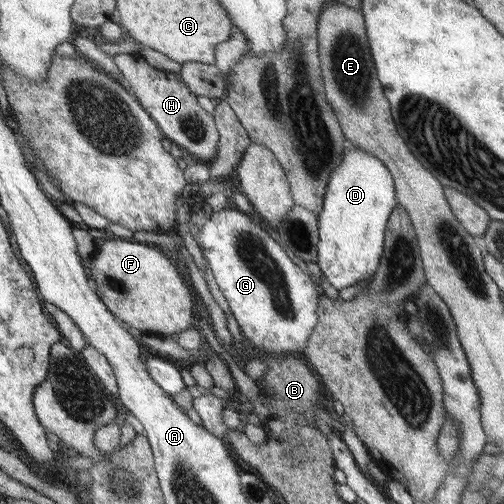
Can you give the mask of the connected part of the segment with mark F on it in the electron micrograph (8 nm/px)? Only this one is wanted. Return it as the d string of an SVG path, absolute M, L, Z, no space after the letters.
M112 239L100 246L91 273L110 310L143 334L175 337L192 326L194 302L190 290L182 282L176 266L162 252L135 240Z

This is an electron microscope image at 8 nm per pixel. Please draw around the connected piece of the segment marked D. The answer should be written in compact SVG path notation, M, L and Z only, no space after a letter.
M348 144L342 156L342 163L333 170L325 194L324 208L319 212L320 243L317 244L317 264L323 278L336 290L350 288L377 274L381 256L385 252L385 234L388 230L389 216L397 204L396 185L393 175L378 158Z

